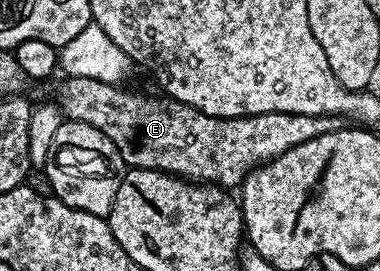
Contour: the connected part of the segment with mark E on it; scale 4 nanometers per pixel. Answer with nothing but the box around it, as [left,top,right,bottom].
[59,77,313,188]

